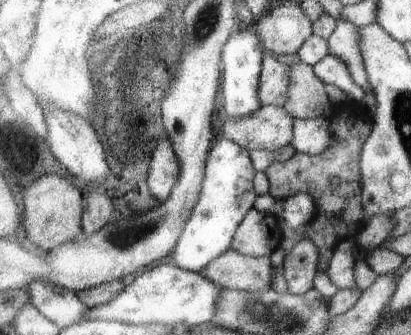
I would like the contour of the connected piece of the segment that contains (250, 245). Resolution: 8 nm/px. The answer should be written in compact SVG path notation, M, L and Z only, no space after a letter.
M254 207L240 225L233 249L248 256L269 257L282 247L283 237L280 218Z

